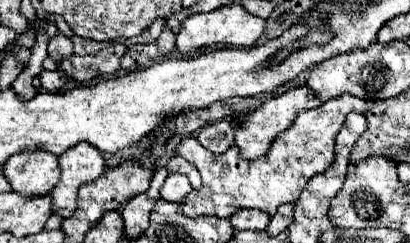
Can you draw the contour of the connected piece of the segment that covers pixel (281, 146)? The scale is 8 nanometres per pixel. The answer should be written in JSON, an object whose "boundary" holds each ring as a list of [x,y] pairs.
{"boundary":[[[342,95],[332,101],[326,101],[320,109],[304,111],[298,115],[294,125],[286,129],[286,133],[278,135],[278,141],[270,145],[264,157],[258,157],[254,161],[244,161],[238,155],[236,147],[230,147],[226,153],[214,155],[208,149],[204,149],[194,137],[184,137],[176,147],[174,155],[184,157],[192,165],[198,167],[200,177],[202,177],[202,187],[190,191],[180,207],[186,217],[200,217],[200,215],[214,215],[214,217],[232,217],[238,209],[260,209],[268,215],[274,215],[280,203],[296,201],[302,193],[302,187],[306,181],[330,167],[334,161],[334,137],[342,129],[346,115],[356,111],[356,113],[366,113],[368,103]]]}

